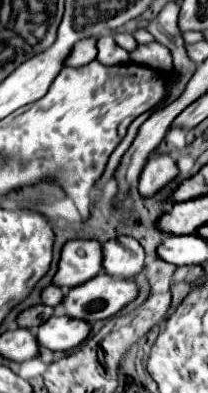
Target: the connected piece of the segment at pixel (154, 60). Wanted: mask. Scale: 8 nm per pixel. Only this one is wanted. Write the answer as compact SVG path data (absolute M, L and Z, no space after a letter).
M151 41L147 45L137 45L137 49L133 49L129 53L131 63L137 65L145 65L157 71L171 71L173 69L173 61L171 61L171 53L165 45Z

